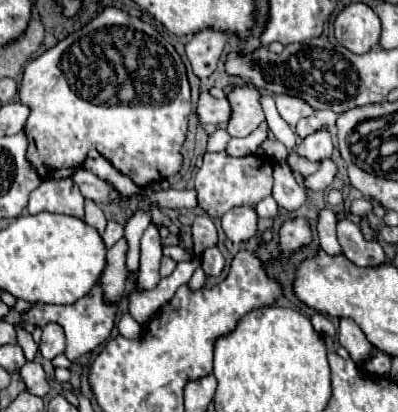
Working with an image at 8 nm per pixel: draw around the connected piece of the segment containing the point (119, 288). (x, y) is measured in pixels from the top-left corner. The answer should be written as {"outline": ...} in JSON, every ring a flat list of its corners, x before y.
{"outline":[[123,239,107,251,107,267,103,269,103,275,101,275,101,285,107,301,117,303,125,291,125,283,127,283,125,253,127,253,127,245]]}

